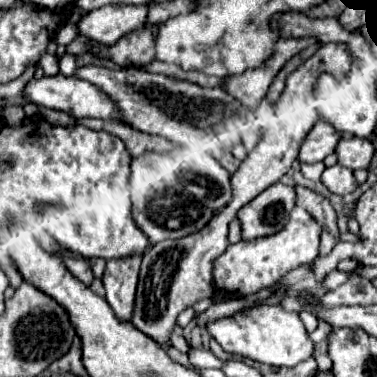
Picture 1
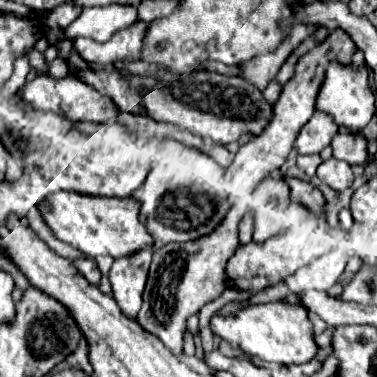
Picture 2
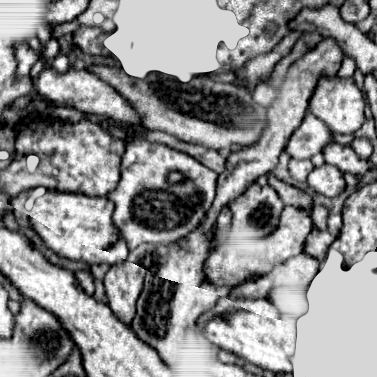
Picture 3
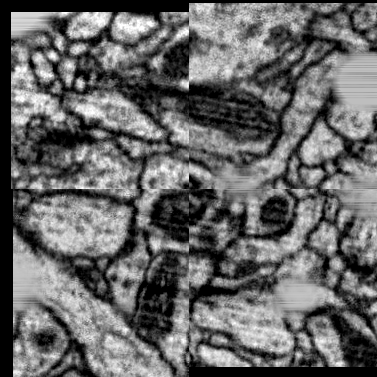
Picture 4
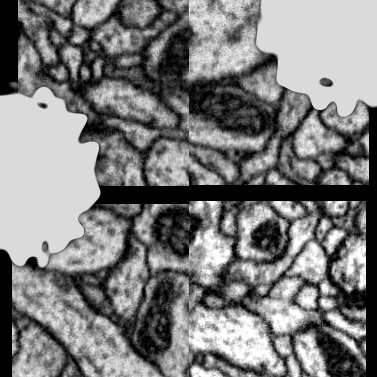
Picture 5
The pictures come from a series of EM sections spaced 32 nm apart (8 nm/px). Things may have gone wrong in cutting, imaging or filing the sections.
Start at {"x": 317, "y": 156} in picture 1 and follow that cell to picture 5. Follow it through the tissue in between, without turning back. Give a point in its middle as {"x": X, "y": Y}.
{"x": 314, "y": 138}

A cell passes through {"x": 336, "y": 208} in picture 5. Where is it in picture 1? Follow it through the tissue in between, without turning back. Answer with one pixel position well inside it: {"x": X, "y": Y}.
{"x": 339, "y": 179}

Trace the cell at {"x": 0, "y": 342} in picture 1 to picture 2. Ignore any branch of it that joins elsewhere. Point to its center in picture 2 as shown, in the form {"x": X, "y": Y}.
{"x": 44, "y": 332}

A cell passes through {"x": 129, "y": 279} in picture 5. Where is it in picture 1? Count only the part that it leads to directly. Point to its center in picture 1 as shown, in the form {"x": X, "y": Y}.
{"x": 121, "y": 278}

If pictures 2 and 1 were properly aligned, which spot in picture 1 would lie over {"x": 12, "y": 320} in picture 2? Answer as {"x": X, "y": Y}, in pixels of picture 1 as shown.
{"x": 4, "y": 320}

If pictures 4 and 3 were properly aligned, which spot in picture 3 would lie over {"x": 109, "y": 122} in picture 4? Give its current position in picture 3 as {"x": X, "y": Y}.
{"x": 88, "y": 106}

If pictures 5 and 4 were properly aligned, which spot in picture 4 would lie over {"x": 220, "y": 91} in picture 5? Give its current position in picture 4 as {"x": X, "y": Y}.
{"x": 227, "y": 98}

